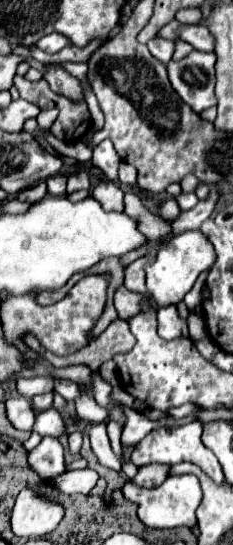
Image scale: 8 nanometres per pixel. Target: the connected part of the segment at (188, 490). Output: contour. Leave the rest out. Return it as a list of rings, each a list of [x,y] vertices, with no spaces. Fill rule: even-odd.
[[[194,475],[168,477],[156,489],[142,489],[142,487],[136,487],[130,481],[126,481],[126,485],[122,487],[122,493],[126,499],[134,501],[140,507],[138,509],[140,521],[152,529],[172,529],[172,527],[182,527],[182,525],[186,525],[186,527],[196,525],[194,511],[198,509],[198,503],[202,501],[202,489],[200,489],[200,481]]]

